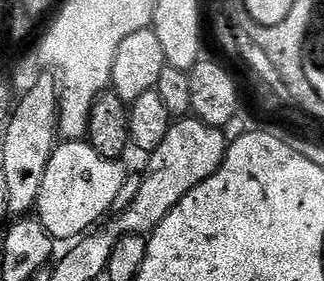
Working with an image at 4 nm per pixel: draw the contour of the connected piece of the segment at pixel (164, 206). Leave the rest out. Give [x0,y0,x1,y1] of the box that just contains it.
[114,119,227,235]

